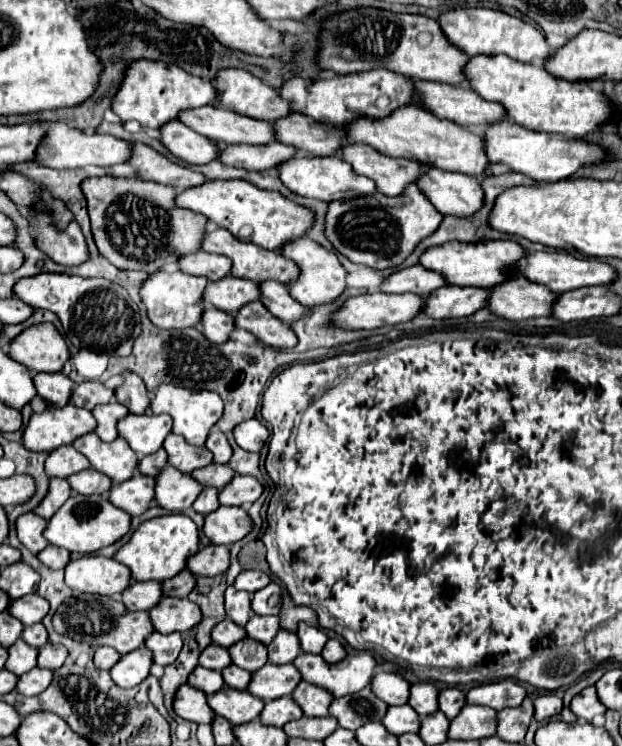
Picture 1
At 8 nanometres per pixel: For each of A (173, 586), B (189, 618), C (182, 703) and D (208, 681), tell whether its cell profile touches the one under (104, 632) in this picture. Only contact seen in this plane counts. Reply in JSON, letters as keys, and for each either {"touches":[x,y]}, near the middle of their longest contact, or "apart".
{"A":"apart","B":{"touches":[151,621]},"C":"apart","D":"apart"}

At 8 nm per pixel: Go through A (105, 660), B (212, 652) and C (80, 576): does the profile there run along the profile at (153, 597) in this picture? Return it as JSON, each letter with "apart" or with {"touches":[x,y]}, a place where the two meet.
{"A":"apart","B":"apart","C":{"touches":[126,588]}}

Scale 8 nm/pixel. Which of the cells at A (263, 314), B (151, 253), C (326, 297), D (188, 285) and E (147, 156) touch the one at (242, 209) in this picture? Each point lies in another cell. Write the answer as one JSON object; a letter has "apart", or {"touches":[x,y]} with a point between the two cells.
{"A":"apart","B":{"touches":[190,209]},"C":{"touches":[292,242]},"D":"apart","E":{"touches":[192,187]}}

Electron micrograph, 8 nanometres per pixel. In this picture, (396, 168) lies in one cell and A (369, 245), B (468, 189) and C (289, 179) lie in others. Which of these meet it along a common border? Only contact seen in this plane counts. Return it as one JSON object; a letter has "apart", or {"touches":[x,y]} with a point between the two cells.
{"A":{"touches":[398,195]},"B":{"touches":[421,176]},"C":{"touches":[359,173]}}

